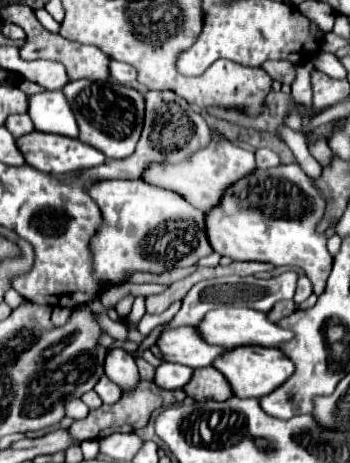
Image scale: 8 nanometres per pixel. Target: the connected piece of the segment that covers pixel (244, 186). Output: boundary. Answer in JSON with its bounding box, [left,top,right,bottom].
[206,164,332,294]

